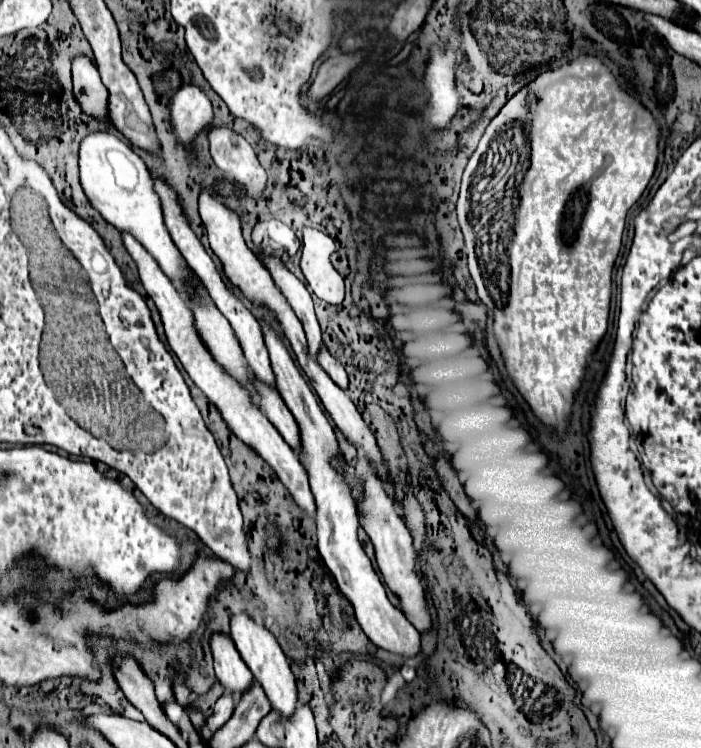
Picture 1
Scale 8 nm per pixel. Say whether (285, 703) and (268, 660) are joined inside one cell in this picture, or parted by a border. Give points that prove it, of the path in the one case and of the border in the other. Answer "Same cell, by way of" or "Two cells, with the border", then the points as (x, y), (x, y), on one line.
Same cell, by way of (287, 696)

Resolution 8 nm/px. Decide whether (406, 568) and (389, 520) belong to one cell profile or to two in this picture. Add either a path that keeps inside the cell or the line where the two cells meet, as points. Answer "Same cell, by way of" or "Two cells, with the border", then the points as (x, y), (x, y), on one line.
Same cell, by way of (402, 543)

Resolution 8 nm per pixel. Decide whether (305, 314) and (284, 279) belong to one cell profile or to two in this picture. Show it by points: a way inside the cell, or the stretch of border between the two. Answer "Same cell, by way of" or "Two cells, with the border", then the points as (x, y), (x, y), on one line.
Same cell, by way of (297, 297)

